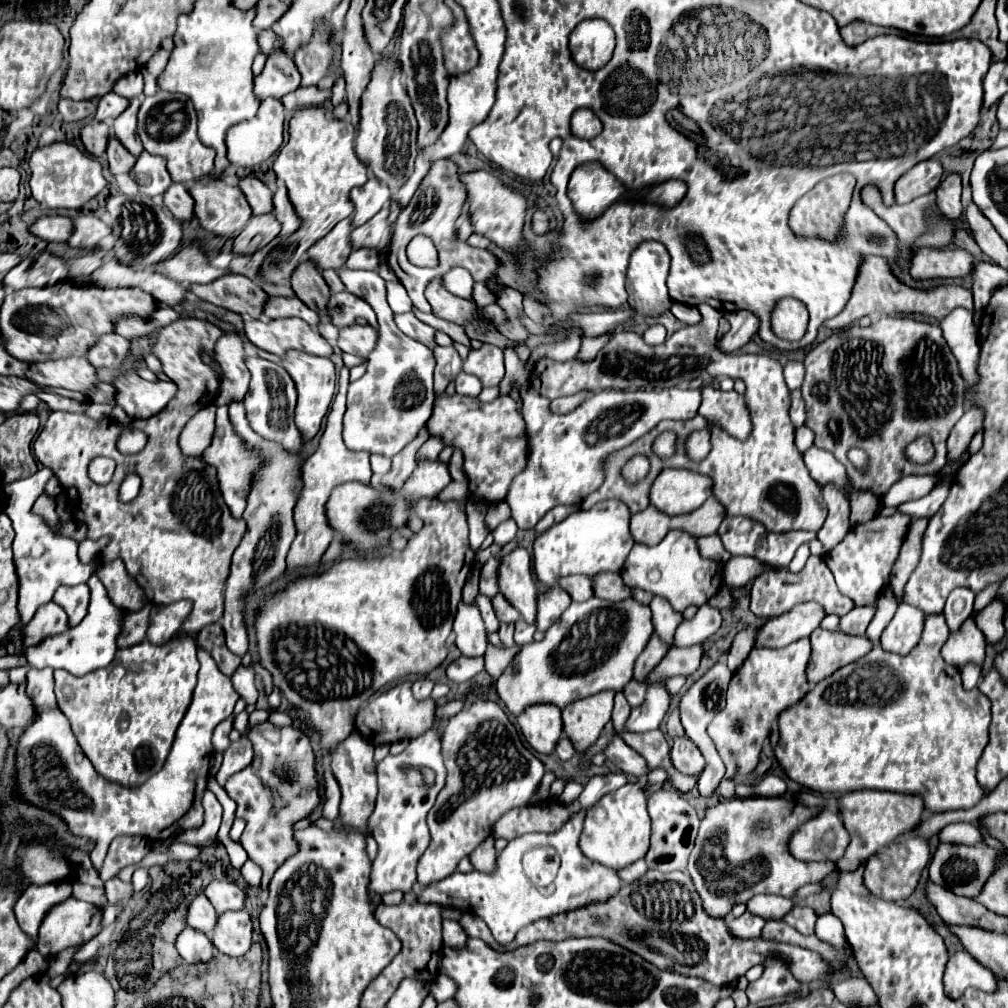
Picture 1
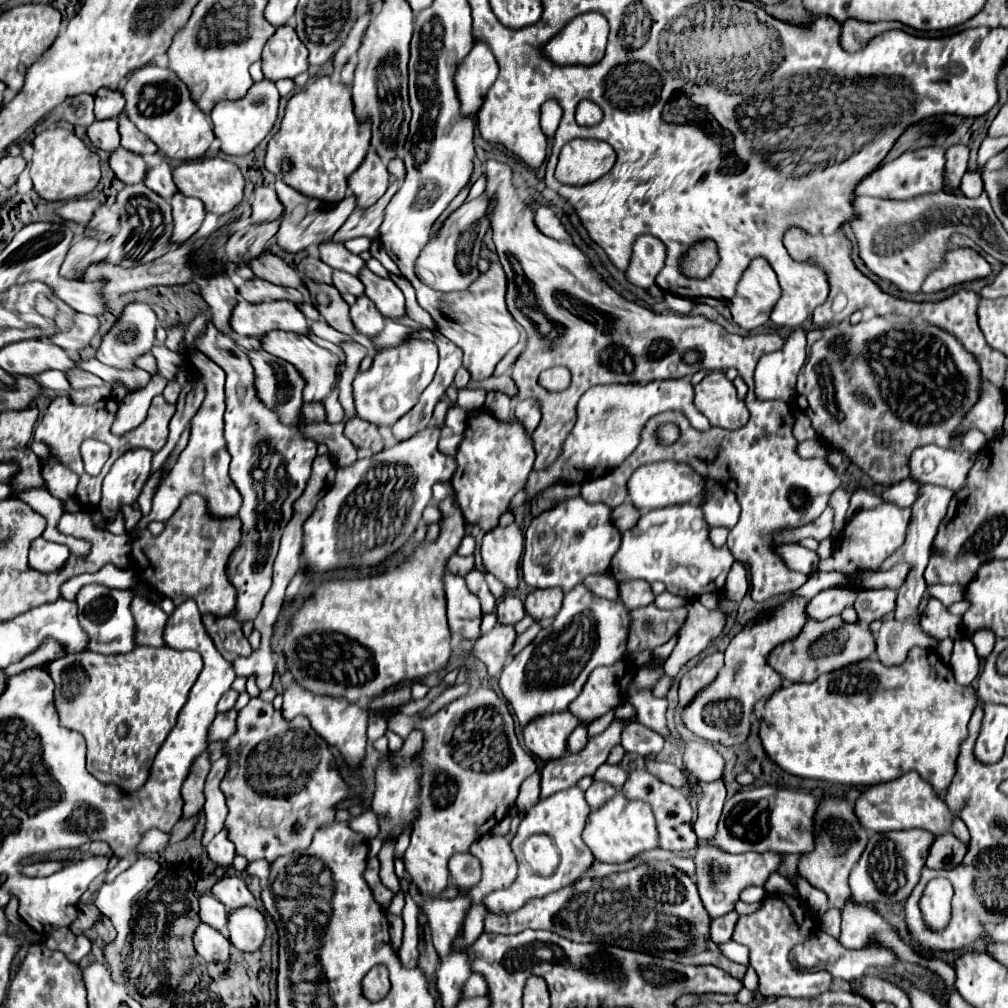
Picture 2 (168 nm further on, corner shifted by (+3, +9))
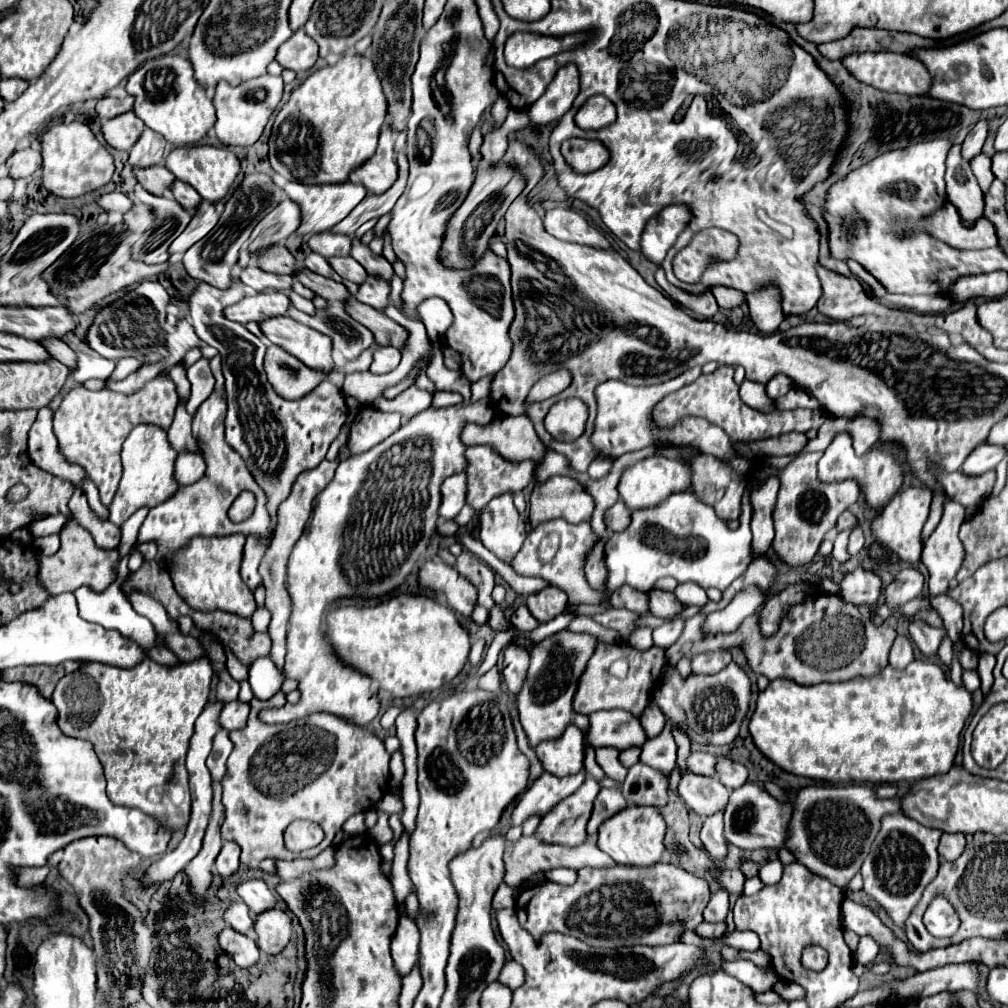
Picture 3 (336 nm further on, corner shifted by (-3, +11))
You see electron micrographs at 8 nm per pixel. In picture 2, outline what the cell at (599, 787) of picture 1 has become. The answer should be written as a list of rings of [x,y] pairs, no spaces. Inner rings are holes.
[[[593,781],[591,787],[585,791],[585,797],[587,797],[587,803],[589,807],[595,811],[597,807],[601,807],[605,801],[609,801],[613,795],[617,793],[617,789],[605,781]]]

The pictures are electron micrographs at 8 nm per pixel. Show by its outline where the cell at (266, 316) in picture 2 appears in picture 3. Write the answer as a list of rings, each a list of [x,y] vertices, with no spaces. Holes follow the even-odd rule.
[[[257,293],[253,297],[243,297],[239,303],[223,309],[223,315],[237,323],[261,323],[269,317],[285,315],[289,309],[289,299],[283,293]]]

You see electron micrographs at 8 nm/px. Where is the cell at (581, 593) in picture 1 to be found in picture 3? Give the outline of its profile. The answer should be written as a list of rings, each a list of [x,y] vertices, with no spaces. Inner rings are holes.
[[[625,585],[611,593],[611,607],[625,607],[637,615],[647,615],[649,613],[649,595]]]

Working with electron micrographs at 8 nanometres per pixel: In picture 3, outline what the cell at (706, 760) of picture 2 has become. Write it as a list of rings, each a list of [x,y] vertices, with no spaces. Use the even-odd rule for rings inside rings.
[[[727,757],[717,759],[717,777],[727,789],[737,789],[747,781],[747,769],[741,763],[735,763]]]

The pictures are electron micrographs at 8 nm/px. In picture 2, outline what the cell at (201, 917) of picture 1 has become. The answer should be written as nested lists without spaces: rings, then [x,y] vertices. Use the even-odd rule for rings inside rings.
[[[205,893],[199,899],[199,917],[203,923],[211,925],[213,929],[223,931],[227,923],[227,909],[213,895]]]

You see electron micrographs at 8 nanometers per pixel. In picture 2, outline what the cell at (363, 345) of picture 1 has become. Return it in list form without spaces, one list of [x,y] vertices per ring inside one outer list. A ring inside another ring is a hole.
[[[365,295],[359,297],[357,303],[351,307],[349,317],[351,317],[351,323],[357,329],[357,333],[365,335],[367,339],[377,337],[385,325],[385,319],[381,317],[381,313],[375,309],[375,305]]]

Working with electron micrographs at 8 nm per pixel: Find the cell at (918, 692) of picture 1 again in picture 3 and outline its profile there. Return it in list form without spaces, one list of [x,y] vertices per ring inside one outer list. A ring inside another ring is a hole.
[[[915,659],[907,669],[899,671],[893,667],[885,667],[881,673],[873,675],[873,677],[855,677],[851,681],[843,681],[843,683],[817,683],[817,685],[799,685],[791,679],[775,679],[769,681],[767,689],[759,693],[757,697],[757,707],[751,715],[749,721],[749,733],[753,737],[753,743],[757,745],[757,749],[771,759],[775,765],[779,765],[781,769],[793,773],[793,775],[801,775],[801,777],[809,777],[809,779],[819,779],[819,781],[829,781],[829,783],[899,783],[899,781],[907,781],[907,783],[915,783],[921,781],[925,777],[931,775],[939,775],[939,773],[947,773],[951,769],[951,765],[955,763],[955,755],[957,755],[957,747],[959,747],[959,733],[967,721],[967,717],[971,715],[971,693],[967,689],[957,687],[953,681],[947,679],[945,671],[941,667],[937,667],[933,661],[929,659]]]

